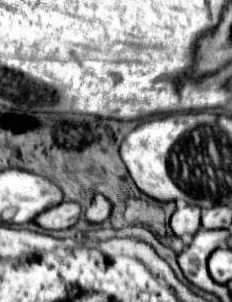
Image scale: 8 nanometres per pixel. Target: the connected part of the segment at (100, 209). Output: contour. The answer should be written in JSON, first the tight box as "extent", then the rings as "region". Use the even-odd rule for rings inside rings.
{"extent":[84,194,112,224],"region":[[[96,194],[94,200],[92,200],[92,206],[84,212],[84,218],[86,218],[88,222],[100,224],[100,222],[104,222],[104,220],[110,216],[110,212],[112,212],[110,200],[104,198],[102,194]]]}

